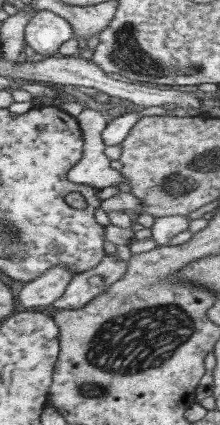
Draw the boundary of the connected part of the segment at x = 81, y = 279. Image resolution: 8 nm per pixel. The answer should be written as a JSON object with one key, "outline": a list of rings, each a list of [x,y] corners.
{"outline":[[[105,254],[101,262],[94,269],[74,274],[70,283],[66,286],[65,292],[52,305],[58,310],[81,309],[93,297],[96,297],[99,293],[104,293],[109,285],[118,281],[126,273],[126,270],[127,262],[118,258],[117,254]]]}

